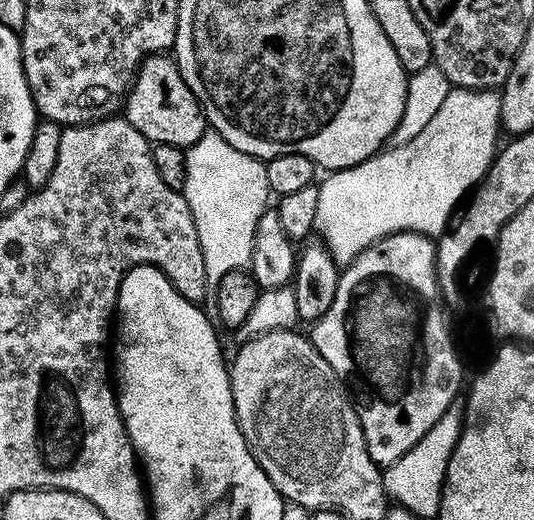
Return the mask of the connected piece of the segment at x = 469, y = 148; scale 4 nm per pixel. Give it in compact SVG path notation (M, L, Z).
M452 87L449 95L445 95L445 103L441 103L437 115L429 119L425 131L414 132L412 138L403 145L382 150L361 164L326 174L327 177L317 187L315 227L325 238L321 239L337 265L349 265L357 254L373 242L393 233L415 232L433 239L438 238L448 228L449 217L459 196L478 186L487 176L487 171L497 156L495 140L501 134L499 116L502 102L502 96L495 89Z

